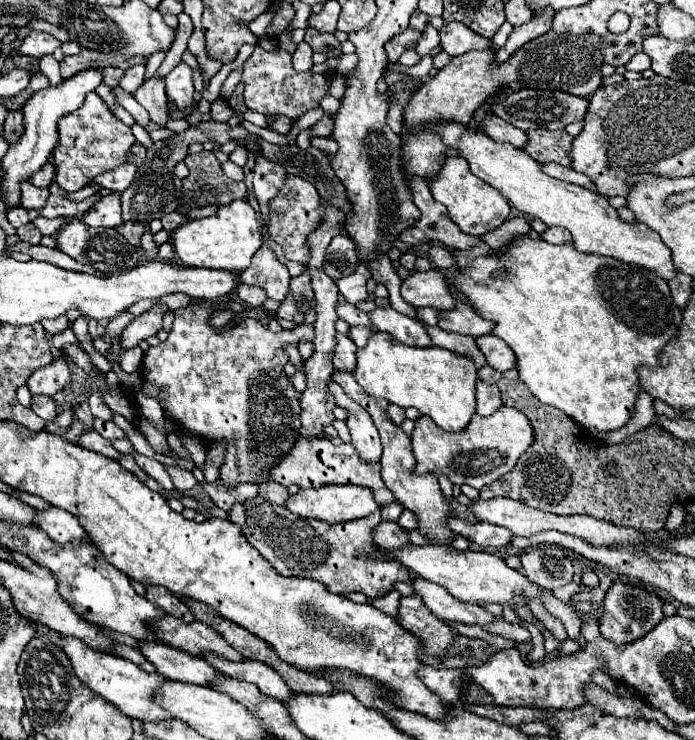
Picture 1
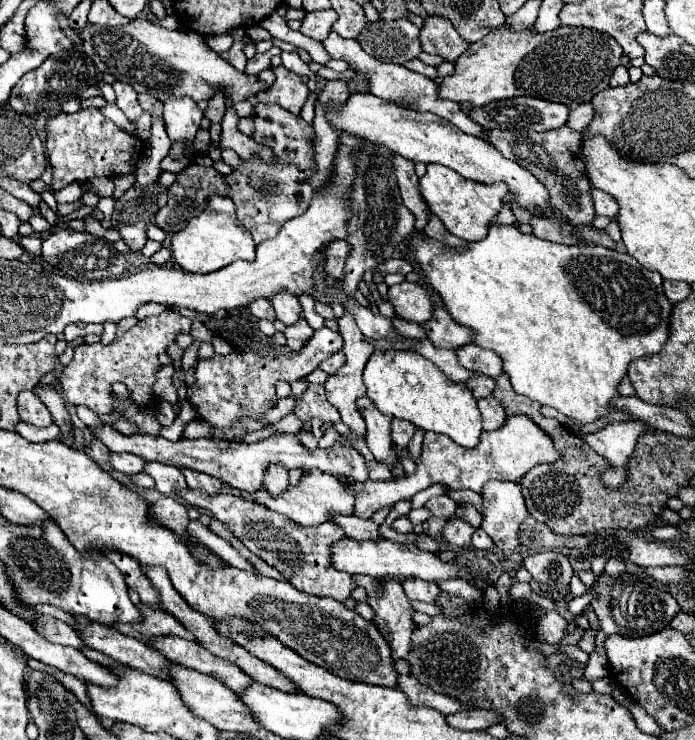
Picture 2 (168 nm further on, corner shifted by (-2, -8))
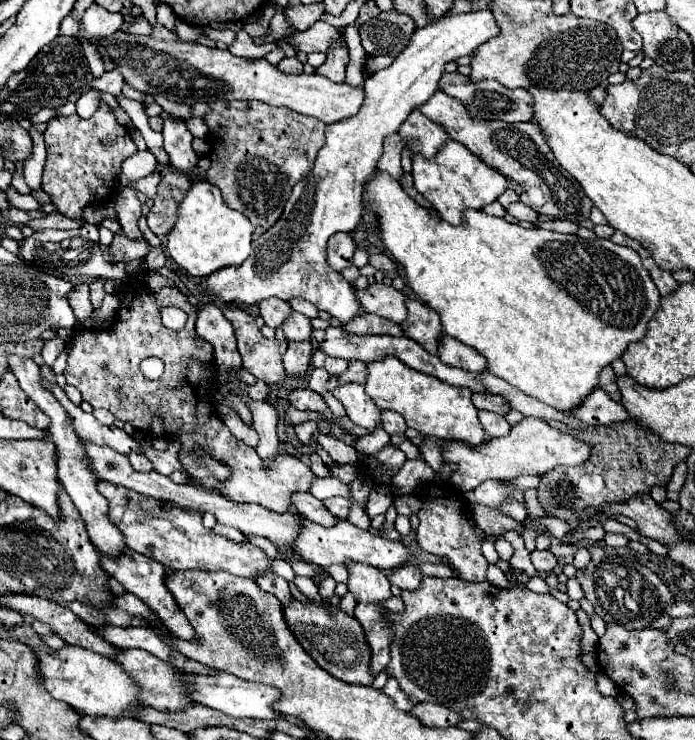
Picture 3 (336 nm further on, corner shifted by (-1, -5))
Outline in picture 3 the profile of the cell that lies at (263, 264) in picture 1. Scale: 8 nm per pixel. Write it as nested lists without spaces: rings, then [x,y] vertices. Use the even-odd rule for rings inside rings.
[[[293,312],[285,324],[283,324],[283,332],[285,332],[285,338],[287,342],[305,342],[305,340],[311,340],[311,322],[307,316],[299,314],[299,312]]]

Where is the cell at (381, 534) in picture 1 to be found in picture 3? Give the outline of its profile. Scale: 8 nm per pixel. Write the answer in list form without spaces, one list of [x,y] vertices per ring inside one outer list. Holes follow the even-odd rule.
[[[293,492],[291,494],[291,504],[293,508],[307,520],[317,522],[317,524],[335,524],[335,516],[323,508],[323,502],[311,496],[309,492]]]

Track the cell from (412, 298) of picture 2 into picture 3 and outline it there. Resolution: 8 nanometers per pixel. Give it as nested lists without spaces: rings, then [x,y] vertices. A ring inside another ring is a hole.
[[[373,282],[367,288],[355,290],[355,292],[357,292],[357,300],[365,312],[377,314],[377,316],[387,318],[397,324],[401,324],[407,318],[407,308],[403,308],[405,294],[395,290],[393,286]]]

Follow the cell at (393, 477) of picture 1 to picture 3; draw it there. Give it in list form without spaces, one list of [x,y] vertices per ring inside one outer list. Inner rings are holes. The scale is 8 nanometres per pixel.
[[[343,384],[333,390],[333,396],[345,406],[347,416],[367,428],[369,432],[375,430],[375,426],[381,422],[381,410],[375,406],[375,402],[365,394],[363,384]]]

